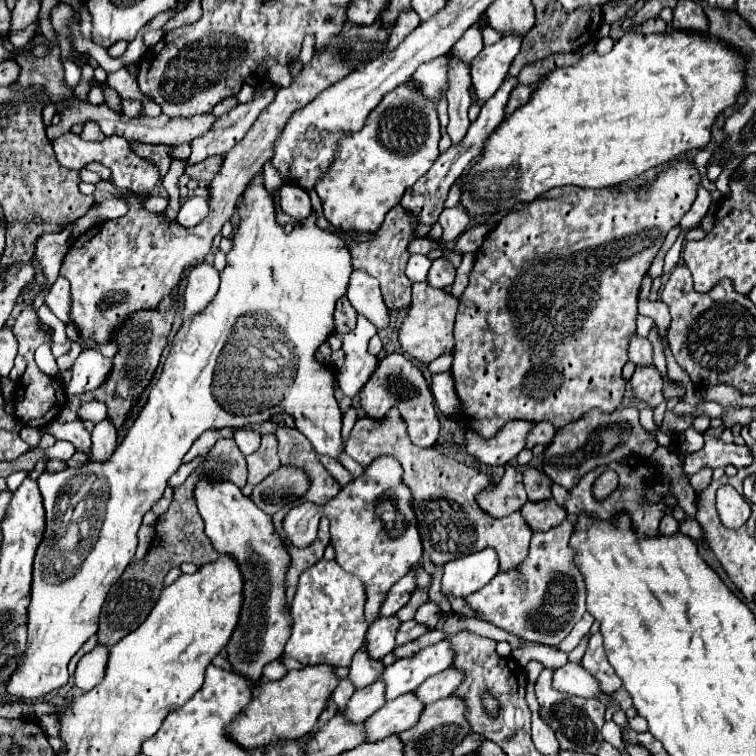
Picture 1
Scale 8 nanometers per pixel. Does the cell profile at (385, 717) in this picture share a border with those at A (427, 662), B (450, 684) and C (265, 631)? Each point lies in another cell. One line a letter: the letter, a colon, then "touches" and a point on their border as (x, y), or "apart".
A: touches (400, 695)
B: touches (419, 698)
C: apart

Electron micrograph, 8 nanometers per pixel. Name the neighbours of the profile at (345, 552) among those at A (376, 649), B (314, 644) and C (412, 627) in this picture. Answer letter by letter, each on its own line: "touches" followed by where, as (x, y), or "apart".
A: touches (375, 621)
B: touches (362, 586)
C: apart

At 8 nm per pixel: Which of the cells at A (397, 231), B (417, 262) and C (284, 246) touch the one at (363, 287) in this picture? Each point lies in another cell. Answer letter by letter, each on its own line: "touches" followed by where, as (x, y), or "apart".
A: touches (378, 285)
B: apart
C: touches (348, 282)

